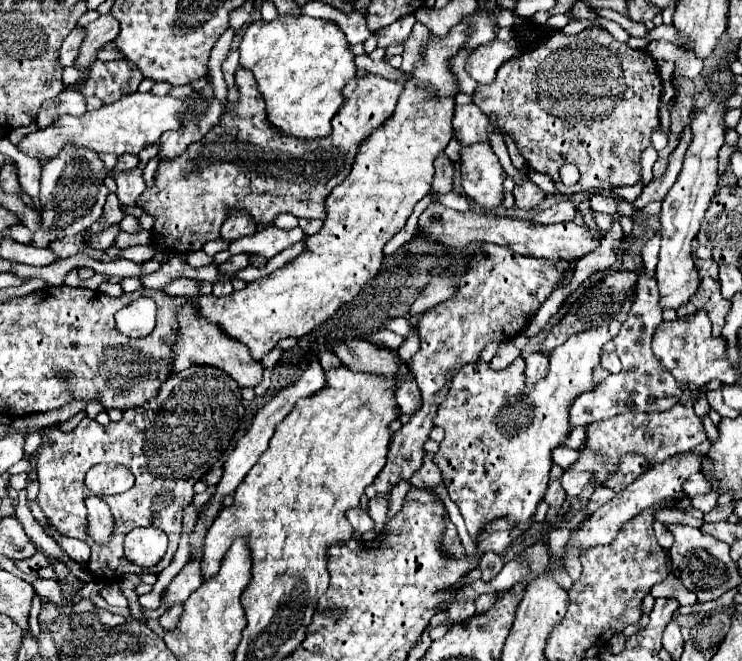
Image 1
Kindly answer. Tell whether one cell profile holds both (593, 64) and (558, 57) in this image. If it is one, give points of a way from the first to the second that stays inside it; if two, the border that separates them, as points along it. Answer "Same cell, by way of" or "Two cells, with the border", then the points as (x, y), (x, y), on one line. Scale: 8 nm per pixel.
Same cell, by way of (576, 64)

